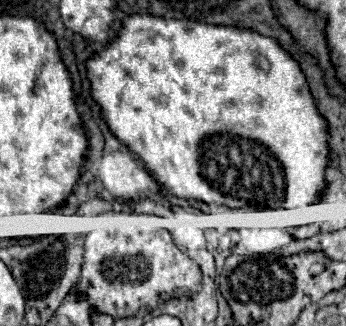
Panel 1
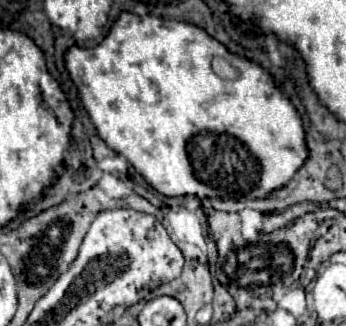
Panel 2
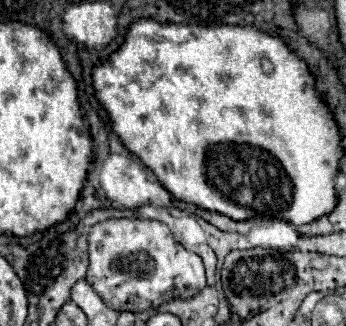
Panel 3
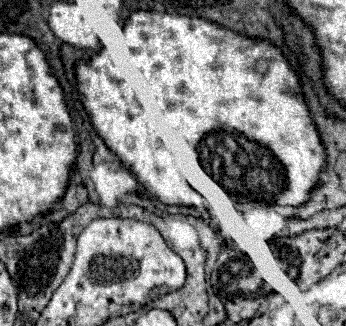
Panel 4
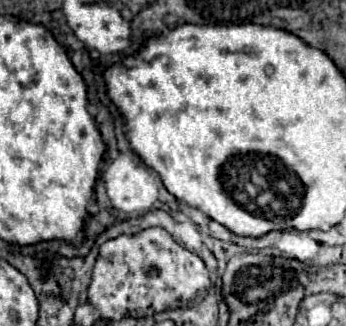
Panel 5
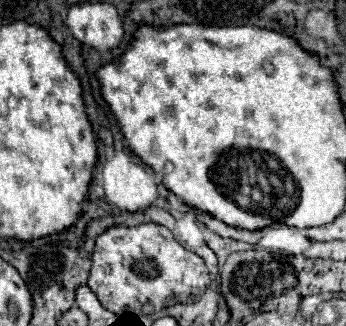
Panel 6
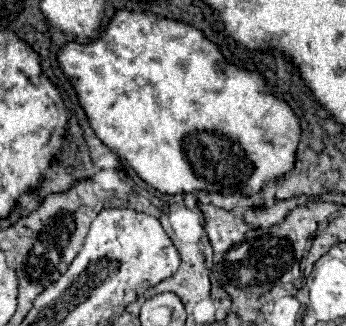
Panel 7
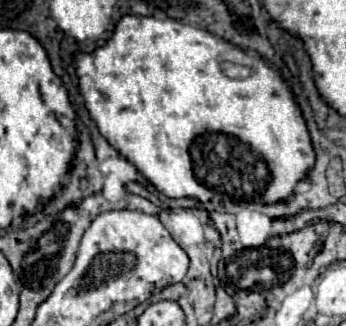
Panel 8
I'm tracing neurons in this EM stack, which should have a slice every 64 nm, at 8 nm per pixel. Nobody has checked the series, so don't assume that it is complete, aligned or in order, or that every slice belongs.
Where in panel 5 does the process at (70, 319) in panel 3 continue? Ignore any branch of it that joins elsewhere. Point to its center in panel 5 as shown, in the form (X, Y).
(136, 277)

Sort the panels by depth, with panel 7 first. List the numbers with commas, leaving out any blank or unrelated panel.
7, 2, 8, 4, 1, 3, 6, 5

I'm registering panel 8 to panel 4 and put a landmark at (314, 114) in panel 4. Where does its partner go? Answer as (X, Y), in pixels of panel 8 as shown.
(312, 116)

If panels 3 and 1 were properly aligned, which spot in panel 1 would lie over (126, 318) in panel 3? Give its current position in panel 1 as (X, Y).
(126, 325)

